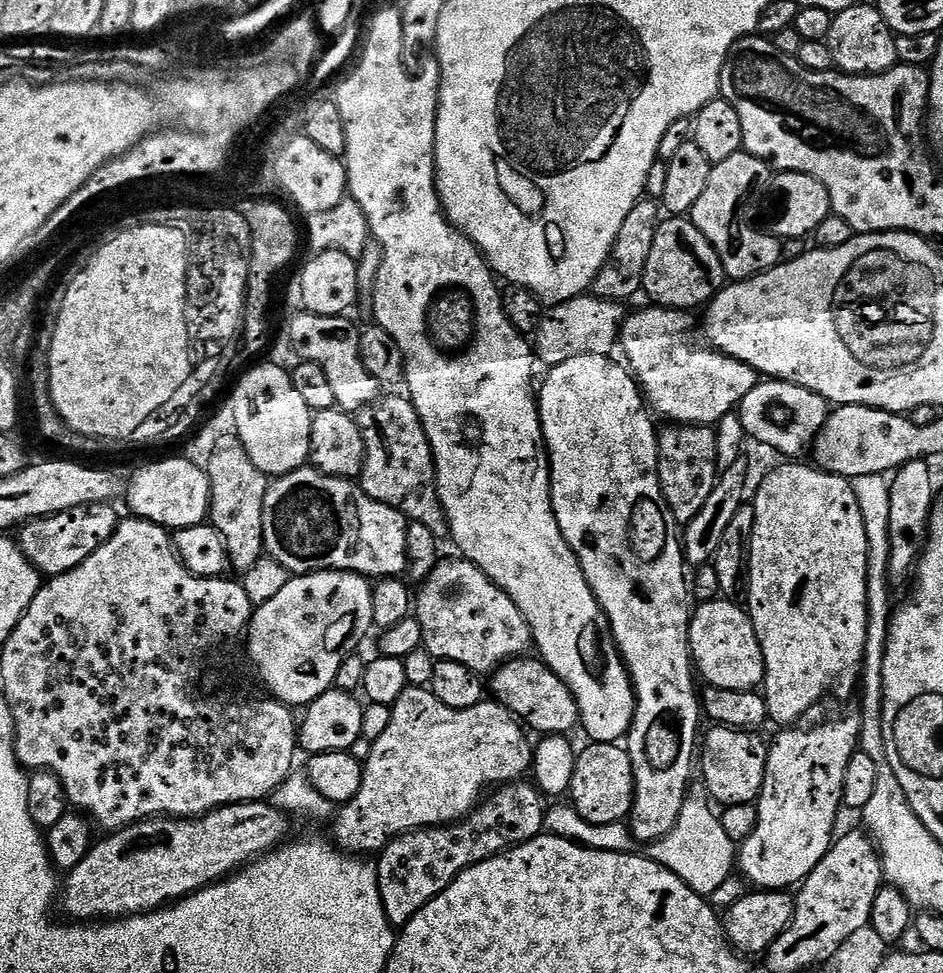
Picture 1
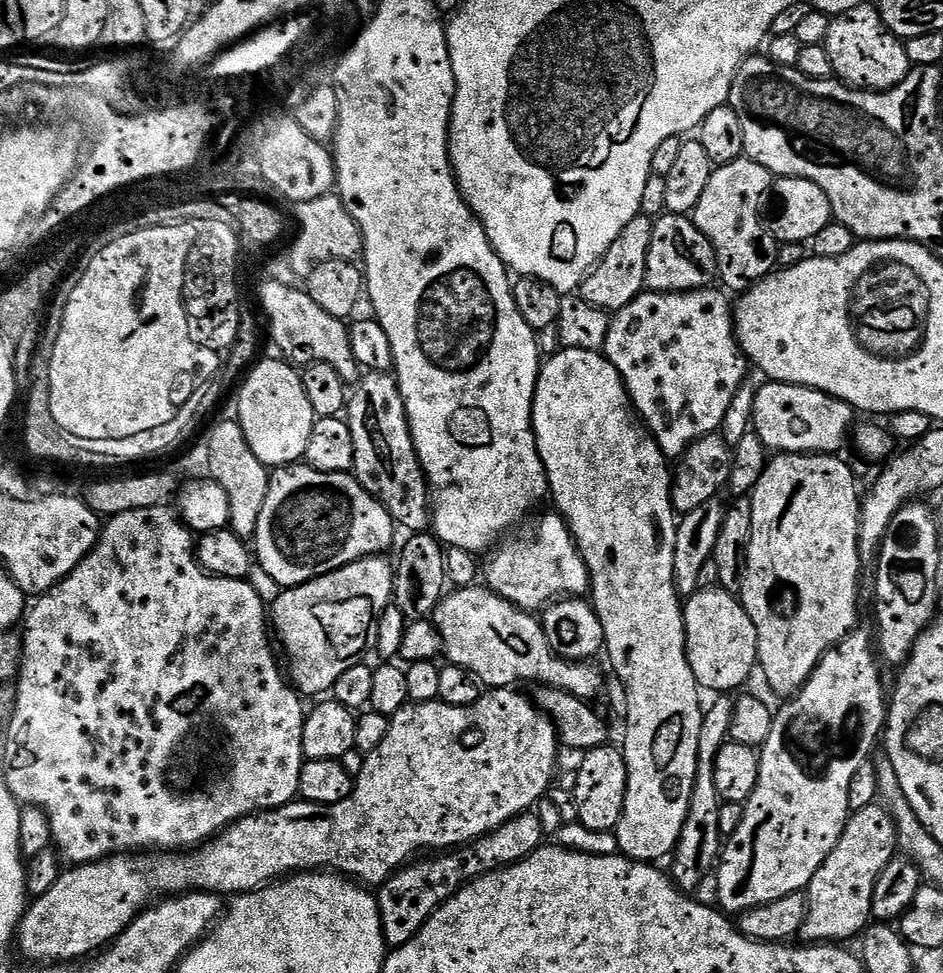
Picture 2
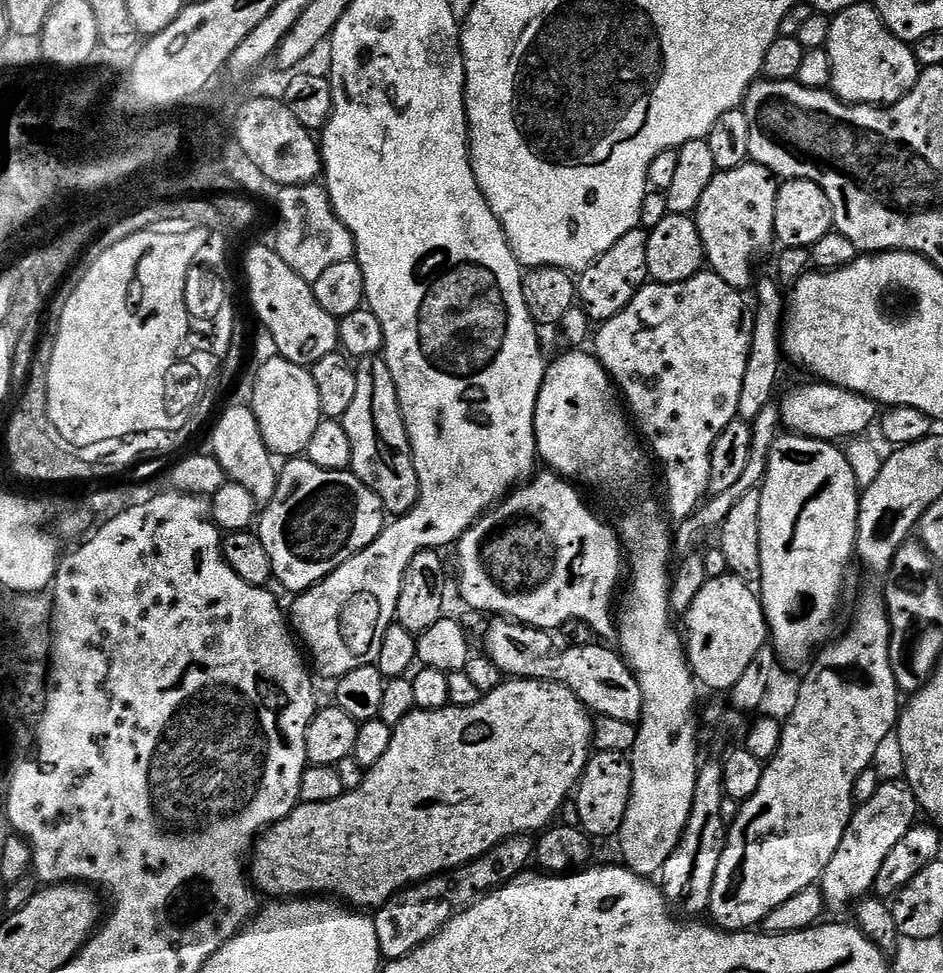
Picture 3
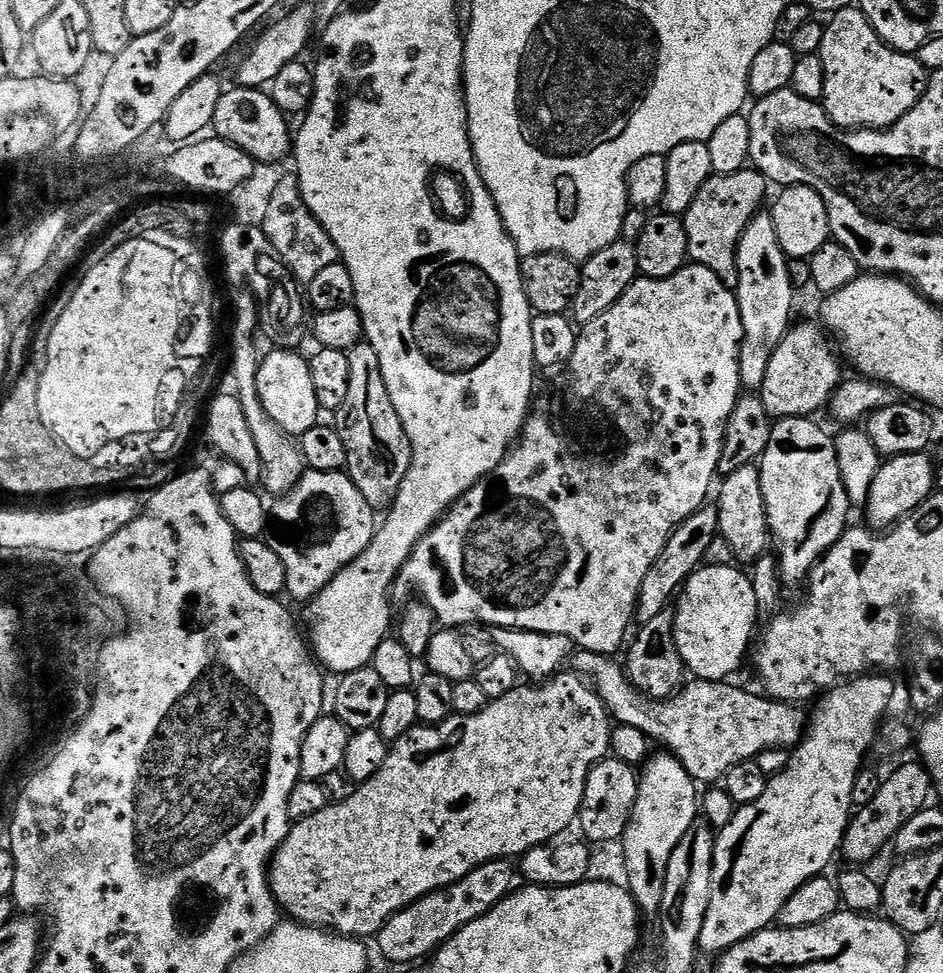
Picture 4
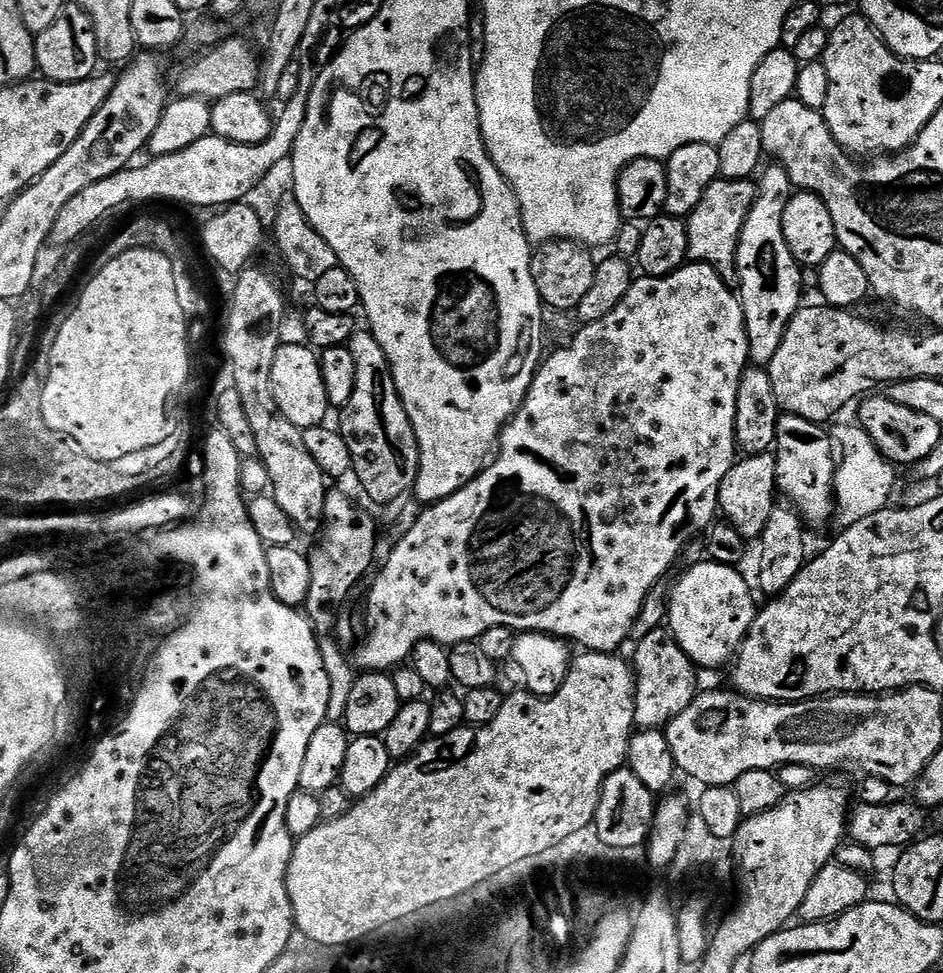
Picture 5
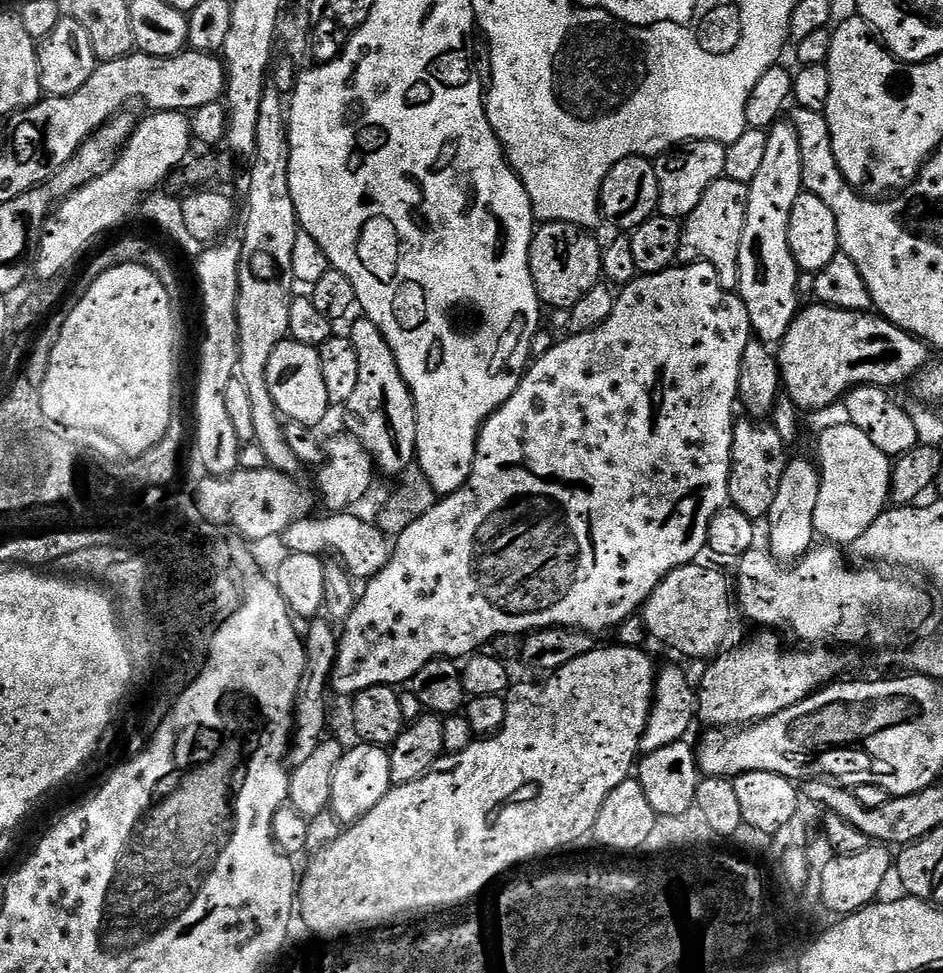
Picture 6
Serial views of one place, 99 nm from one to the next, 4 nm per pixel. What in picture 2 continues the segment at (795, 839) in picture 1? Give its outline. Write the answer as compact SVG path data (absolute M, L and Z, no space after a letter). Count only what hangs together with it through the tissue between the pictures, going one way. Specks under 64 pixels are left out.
M854 630L842 638L842 642L832 645L800 691L787 702L781 703L784 705L780 709L775 709L770 738L766 738L758 750L758 782L748 803L743 805L741 821L723 845L714 872L715 903L725 913L748 912L754 906L774 902L786 894L804 892L818 866L826 862L834 846L838 845L850 815L847 804L850 780L854 778L858 766L872 756L872 747L875 744L877 747L888 715L886 688L884 692L880 682L881 665L874 651L873 637L860 631Z

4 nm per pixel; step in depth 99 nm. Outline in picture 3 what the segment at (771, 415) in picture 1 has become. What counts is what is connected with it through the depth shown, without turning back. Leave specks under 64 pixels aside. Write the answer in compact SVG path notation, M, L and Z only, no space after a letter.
M811 382L805 388L796 388L784 396L784 401L779 401L779 423L789 433L797 436L809 436L815 440L831 440L840 442L843 436L847 438L860 438L864 431L874 425L878 420L878 405L862 394L854 394L845 388L823 382Z

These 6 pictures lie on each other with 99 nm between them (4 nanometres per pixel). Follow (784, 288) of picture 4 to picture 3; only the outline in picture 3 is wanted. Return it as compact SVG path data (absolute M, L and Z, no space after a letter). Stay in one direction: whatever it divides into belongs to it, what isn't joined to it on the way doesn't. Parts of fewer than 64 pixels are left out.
M769 278L755 285L756 292L756 328L751 329L752 349L748 355L746 378L742 378L742 396L738 398L737 417L744 422L752 422L758 418L762 408L773 403L772 395L776 392L776 379L780 376L780 360L782 361L782 317L786 307L785 297L780 296L781 285Z

